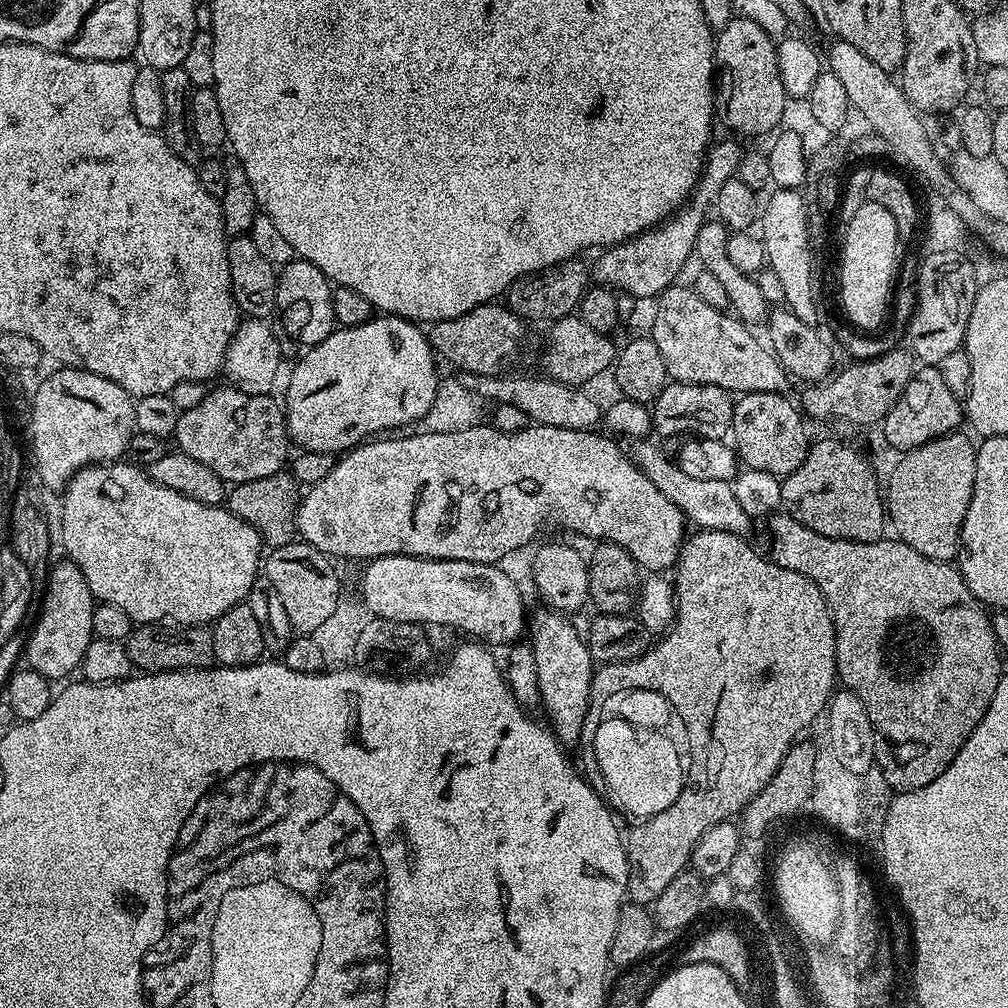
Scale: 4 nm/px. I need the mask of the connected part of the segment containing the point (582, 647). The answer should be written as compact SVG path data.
M540 606L540 609L536 613L531 613L530 616L530 636L532 632L532 637L530 637L530 643L534 652L534 661L538 670L538 690L540 691L540 703L543 710L548 711L548 720L547 723L550 725L553 732L556 733L556 739L560 741L561 744L565 746L571 746L571 744L576 744L580 740L580 735L584 732L584 715L587 717L590 712L590 701L593 699L592 694L592 678L594 675L594 661L591 656L591 650L588 648L585 637L580 636L576 633L576 628L571 624L569 617L567 615L561 614L547 606Z

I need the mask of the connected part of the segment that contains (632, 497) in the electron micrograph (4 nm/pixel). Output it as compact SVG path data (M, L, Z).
M533 423L531 426L522 429L520 432L514 432L511 430L500 432L498 429L491 426L481 426L478 428L471 428L470 430L458 430L457 432L429 432L427 430L420 430L420 433L418 433L417 436L396 434L391 438L372 438L365 443L357 444L355 448L343 453L343 455L333 463L331 470L326 474L326 478L322 478L322 482L311 485L311 487L303 493L300 501L300 508L296 512L296 530L302 537L303 543L313 544L318 551L324 553L324 555L329 558L337 558L336 556L341 556L344 560L360 560L359 562L367 562L378 556L417 556L418 558L426 558L427 560L461 560L462 562L478 562L479 564L499 565L501 563L500 559L502 559L503 556L508 556L511 552L516 552L519 548L526 547L527 544L539 534L540 528L546 527L547 524L557 524L560 528L569 528L572 532L581 532L584 536L593 536L593 541L607 542L622 546L622 550L629 552L630 555L636 559L636 563L641 569L648 568L644 570L647 570L652 574L663 573L665 570L671 569L680 558L680 545L683 544L686 539L686 531L684 532L684 526L686 527L685 516L678 506L668 501L666 495L662 494L662 491L658 490L658 487L654 486L653 482L650 482L650 478L648 478L646 474L644 474L634 463L634 461L632 461L629 453L625 451L623 447L620 449L619 446L612 441L615 439L613 439L611 435L603 434L604 436L599 436L598 433L599 431L596 430L579 432L578 430L566 430L565 428L550 426L549 424Z

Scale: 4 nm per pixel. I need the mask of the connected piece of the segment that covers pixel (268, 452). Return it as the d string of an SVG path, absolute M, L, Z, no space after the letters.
M225 386L216 388L209 396L204 396L193 408L184 408L178 418L174 437L175 447L190 458L198 458L202 466L210 466L229 485L250 482L254 478L270 478L270 474L281 471L290 460L290 437L288 425L284 422L281 405L272 401L271 395L251 396L239 388Z

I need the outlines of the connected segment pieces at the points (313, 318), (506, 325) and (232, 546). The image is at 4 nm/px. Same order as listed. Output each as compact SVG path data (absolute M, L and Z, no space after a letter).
M294 258L279 269L276 278L276 312L286 333L304 346L322 342L337 327L332 305L333 285L314 266L305 260Z
M493 302L480 304L474 310L459 315L458 318L436 321L429 329L428 337L433 351L443 361L446 359L452 365L464 369L462 371L471 375L490 376L497 375L503 369L501 367L517 354L524 338L524 328L526 328L525 323L519 316L516 316L505 305Z
M109 462L107 464L89 464L87 468L78 470L72 475L63 489L64 505L60 508L60 540L64 543L67 559L73 560L82 570L82 578L86 578L86 586L90 586L93 597L101 604L118 606L136 624L159 624L171 622L174 624L211 625L220 615L226 614L236 604L247 601L248 591L252 583L262 572L262 541L260 536L242 518L238 518L227 507L214 504L194 502L194 498L186 498L158 482L149 478L143 467L131 462Z

